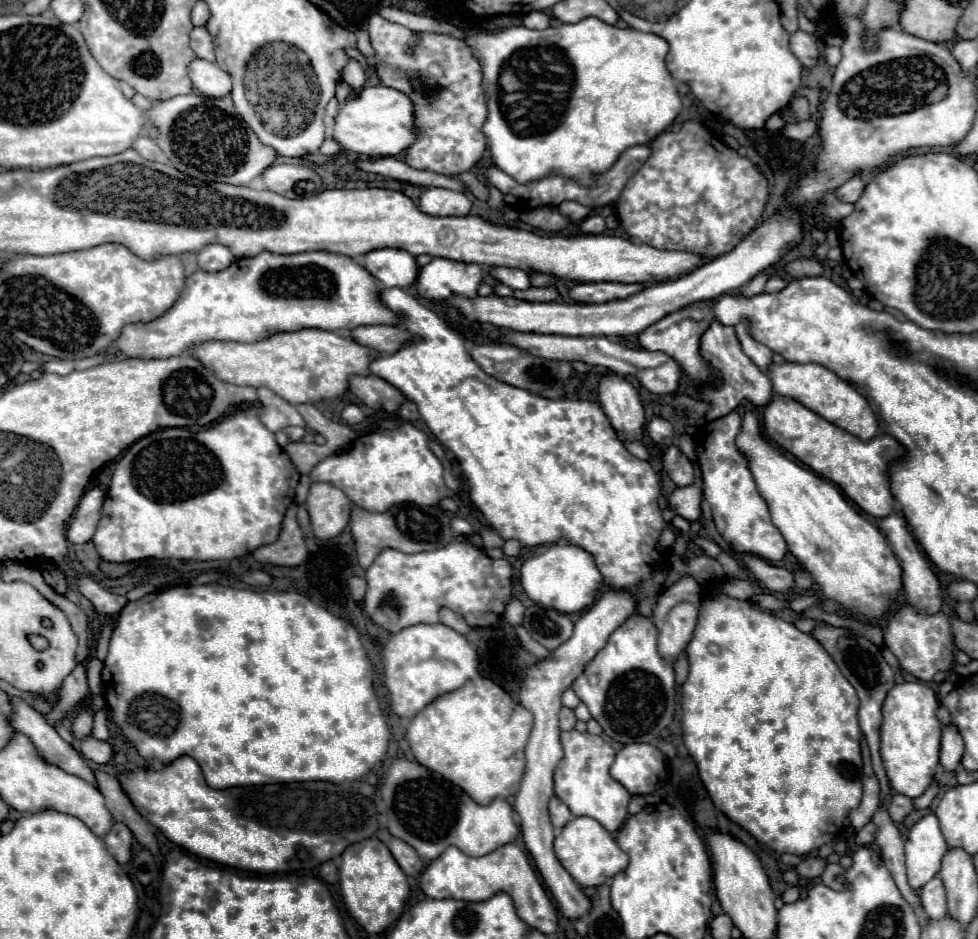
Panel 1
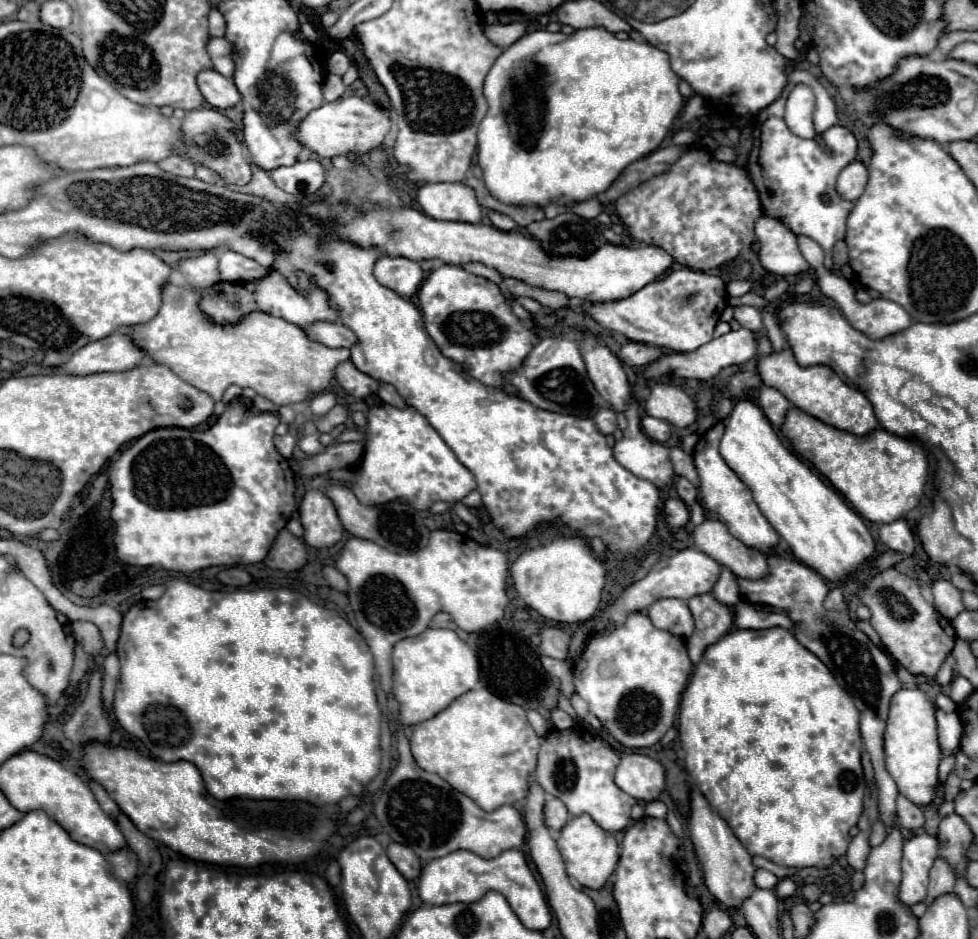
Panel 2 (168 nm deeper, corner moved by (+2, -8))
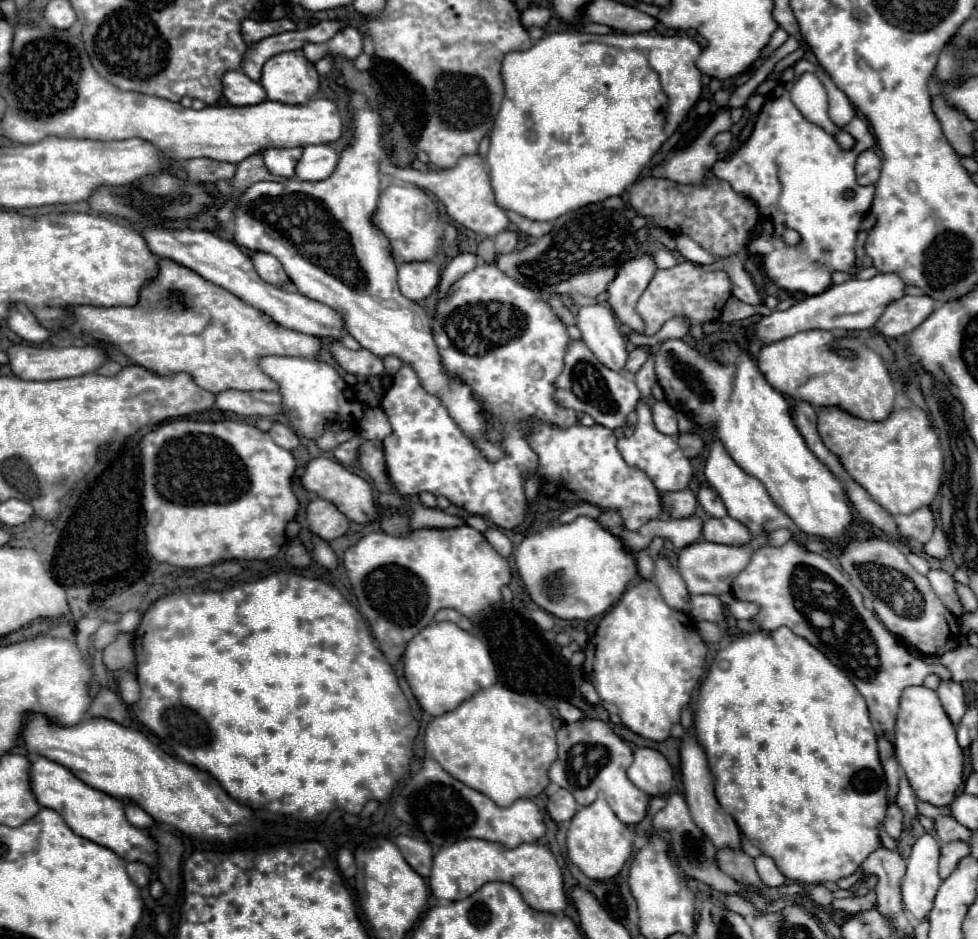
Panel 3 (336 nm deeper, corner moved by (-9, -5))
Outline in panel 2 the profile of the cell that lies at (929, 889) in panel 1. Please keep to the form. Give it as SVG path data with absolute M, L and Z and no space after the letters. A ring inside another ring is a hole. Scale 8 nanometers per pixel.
M937 858L933 868L931 868L931 874L929 874L927 902L933 902L939 894L953 892L953 886L955 886L955 872L953 872L953 868L943 858Z

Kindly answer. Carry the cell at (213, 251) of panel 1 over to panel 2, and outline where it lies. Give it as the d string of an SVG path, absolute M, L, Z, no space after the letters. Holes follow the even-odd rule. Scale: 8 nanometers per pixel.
M227 250L219 256L219 270L221 278L227 282L255 282L271 272L271 268L261 266L255 260L233 250Z

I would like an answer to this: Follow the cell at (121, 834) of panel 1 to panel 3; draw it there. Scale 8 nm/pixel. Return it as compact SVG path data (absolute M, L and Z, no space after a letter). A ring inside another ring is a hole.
M134 861L134 863L128 863L128 865L126 865L126 871L128 871L130 879L132 879L136 885L142 885L142 887L146 887L146 885L150 883L152 869L150 869L146 863L138 863L138 861Z

